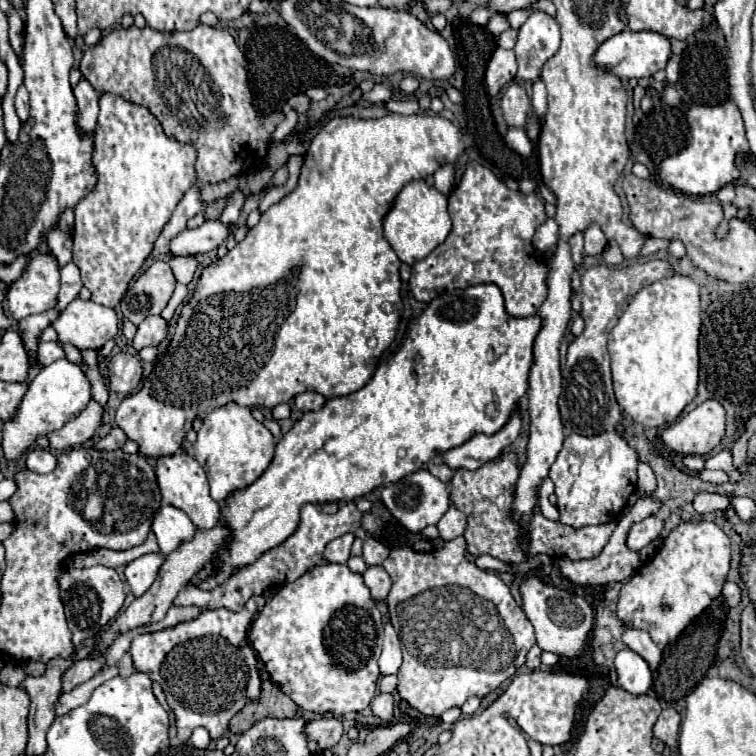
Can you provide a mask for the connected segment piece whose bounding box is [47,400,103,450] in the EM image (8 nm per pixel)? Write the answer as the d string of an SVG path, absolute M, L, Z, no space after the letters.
M91 400L87 404L87 408L79 416L75 416L75 420L69 420L61 430L47 434L51 448L67 450L67 448L81 446L101 426L101 416L103 416L103 406L95 400Z

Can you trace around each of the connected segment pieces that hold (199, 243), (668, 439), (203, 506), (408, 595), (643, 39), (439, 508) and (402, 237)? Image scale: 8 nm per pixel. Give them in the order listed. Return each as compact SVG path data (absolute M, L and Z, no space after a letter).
M207 220L201 228L183 230L177 234L169 244L169 252L173 256L197 256L211 252L227 240L229 230L231 226L223 224L221 220Z
M705 400L679 422L667 426L659 442L677 454L709 454L725 436L725 408L717 400Z
M171 454L171 456L159 456L155 462L155 476L161 490L161 498L165 504L171 504L179 510L183 510L197 528L209 530L219 522L219 504L209 496L209 484L207 474L203 466L189 454Z
M463 536L451 540L451 542L445 542L443 548L439 550L433 550L433 552L413 552L411 548L397 548L397 550L391 550L389 558L383 562L383 568L387 570L387 574L391 576L393 580L393 588L387 596L387 606L389 606L389 618L391 618L391 624L395 628L395 632L399 634L401 638L401 644L403 644L403 664L399 668L399 696L403 700L407 700L413 708L417 708L421 714L425 716L441 716L445 710L453 708L453 706L463 706L463 702L469 698L469 696L487 696L489 692L493 692L495 688L499 688L499 684L507 678L511 678L523 664L525 664L525 656L529 652L529 648L535 644L535 632L533 632L533 624L527 620L527 616L523 614L523 610L515 604L513 596L511 596L511 590L509 586L495 574L487 572L487 570L481 570L477 568L473 562L469 562L465 556L463 556Z
M623 30L621 34L611 36L609 40L605 40L597 48L597 52L593 56L593 64L597 68L603 68L603 70L611 72L617 78L643 78L643 76L653 76L657 70L665 68L669 56L671 56L669 38L665 38L657 32Z
M425 468L405 476L403 480L389 484L381 490L381 500L387 506L387 510L409 530L409 532L421 532L425 526L429 524L437 524L441 520L441 516L447 512L447 508L451 506L449 502L449 492L447 486L433 476L431 472L427 472Z
M413 180L405 184L383 218L383 234L387 242L391 244L399 260L409 266L429 256L447 238L449 230L451 218L447 214L447 196L443 196L425 180Z

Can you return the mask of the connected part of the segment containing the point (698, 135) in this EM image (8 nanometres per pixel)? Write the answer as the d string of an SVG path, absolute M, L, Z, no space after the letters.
M727 100L717 106L693 104L685 112L685 116L687 116L687 126L689 126L687 144L677 154L667 156L659 164L659 180L661 184L677 188L691 196L713 194L739 178L740 173L734 164L735 154L749 152L741 112L735 108L733 102Z

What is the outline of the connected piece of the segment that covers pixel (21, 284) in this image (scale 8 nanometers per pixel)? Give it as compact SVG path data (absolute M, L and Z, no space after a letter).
M37 254L27 264L23 276L9 286L9 312L15 320L43 314L57 304L59 264L51 254Z

